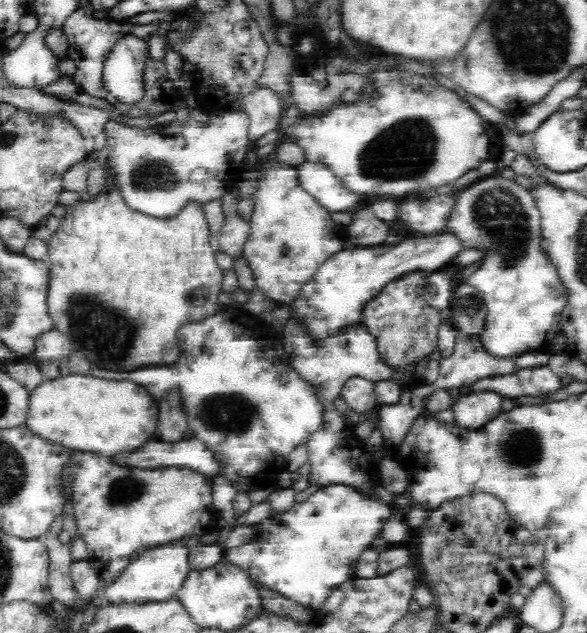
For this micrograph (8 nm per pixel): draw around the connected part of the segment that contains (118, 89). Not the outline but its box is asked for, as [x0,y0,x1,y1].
[104,36,149,101]

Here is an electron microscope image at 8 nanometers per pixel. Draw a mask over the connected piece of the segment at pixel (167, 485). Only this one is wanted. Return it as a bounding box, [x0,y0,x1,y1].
[55,450,219,590]

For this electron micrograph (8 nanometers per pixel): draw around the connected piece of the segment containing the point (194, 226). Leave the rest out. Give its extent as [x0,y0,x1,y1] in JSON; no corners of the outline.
[46,158,225,370]

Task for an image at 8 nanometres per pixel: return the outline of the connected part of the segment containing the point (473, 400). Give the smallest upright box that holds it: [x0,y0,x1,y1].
[450,392,502,430]

